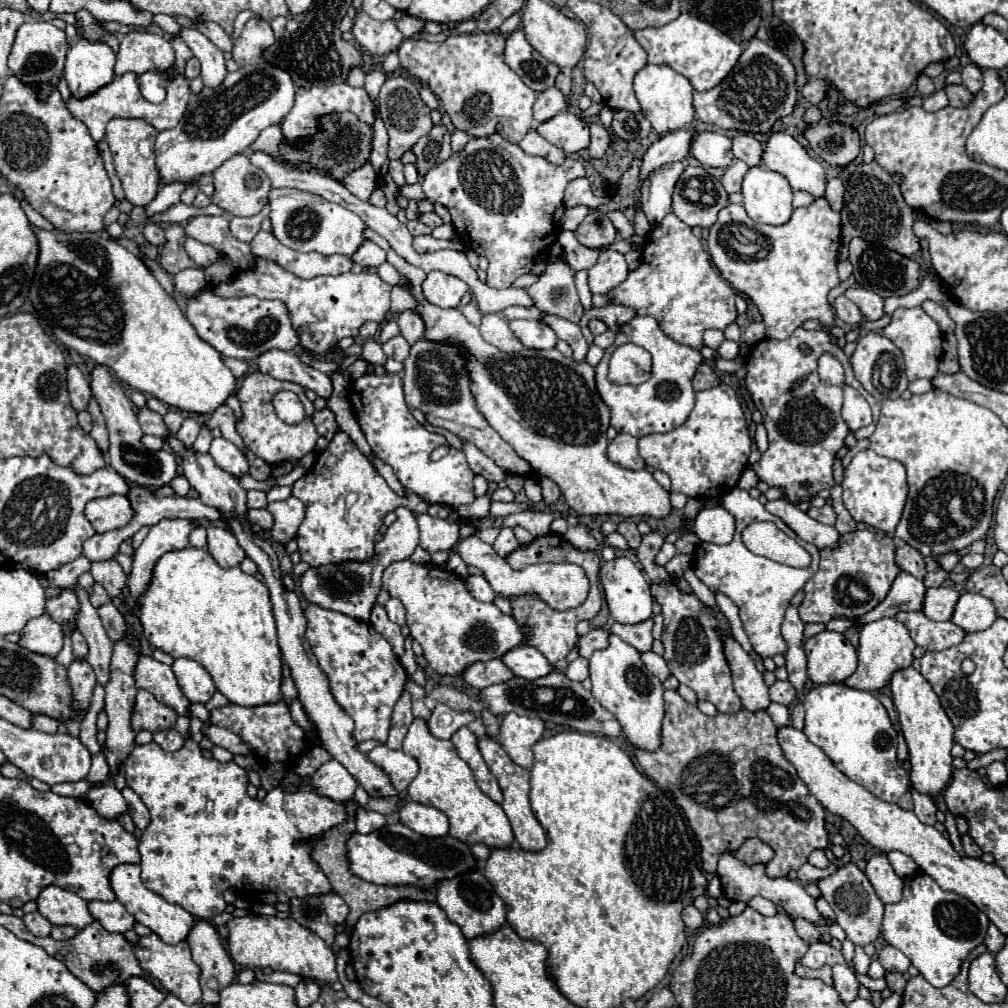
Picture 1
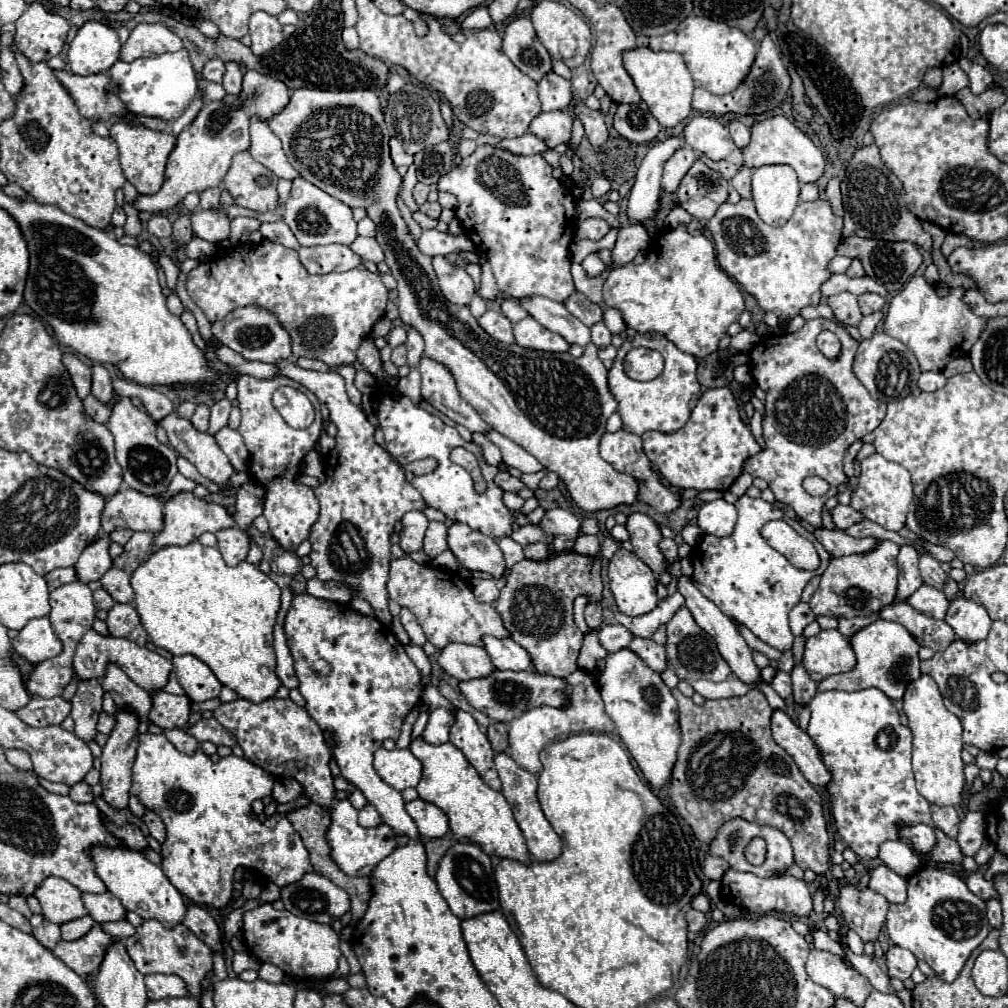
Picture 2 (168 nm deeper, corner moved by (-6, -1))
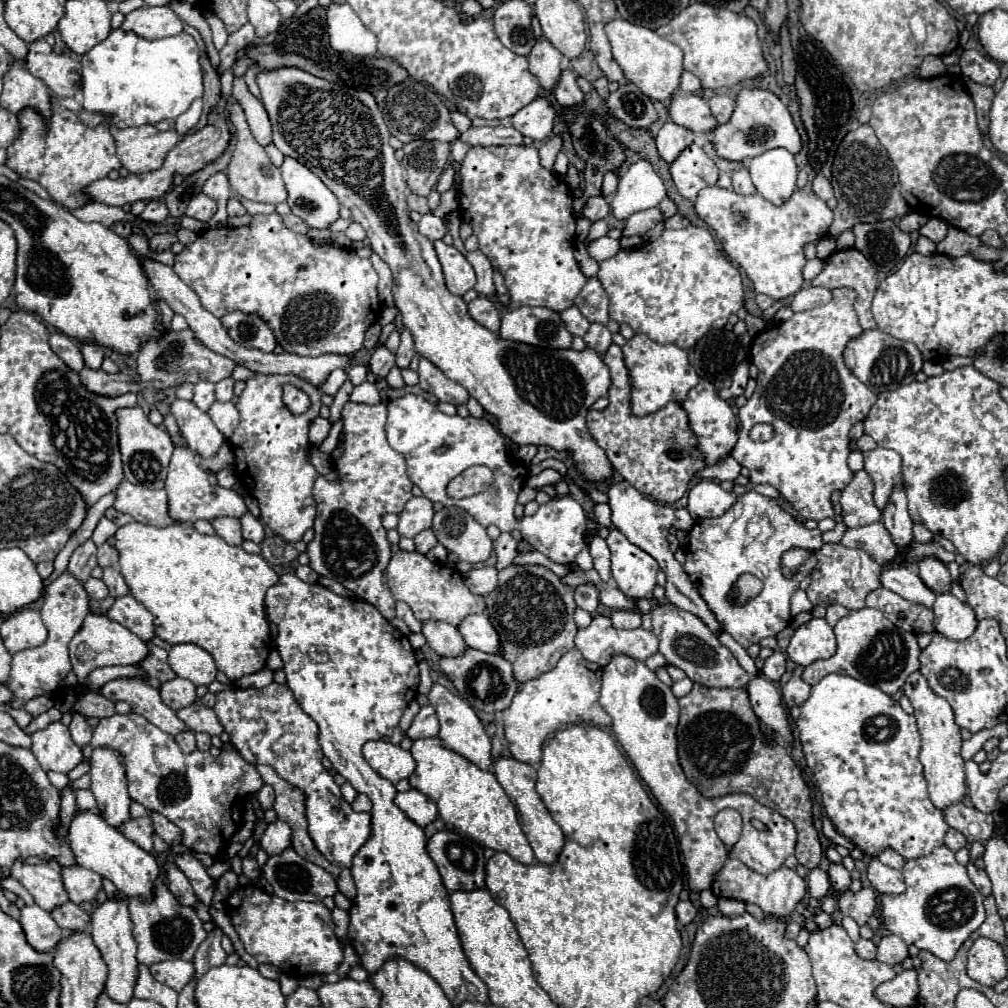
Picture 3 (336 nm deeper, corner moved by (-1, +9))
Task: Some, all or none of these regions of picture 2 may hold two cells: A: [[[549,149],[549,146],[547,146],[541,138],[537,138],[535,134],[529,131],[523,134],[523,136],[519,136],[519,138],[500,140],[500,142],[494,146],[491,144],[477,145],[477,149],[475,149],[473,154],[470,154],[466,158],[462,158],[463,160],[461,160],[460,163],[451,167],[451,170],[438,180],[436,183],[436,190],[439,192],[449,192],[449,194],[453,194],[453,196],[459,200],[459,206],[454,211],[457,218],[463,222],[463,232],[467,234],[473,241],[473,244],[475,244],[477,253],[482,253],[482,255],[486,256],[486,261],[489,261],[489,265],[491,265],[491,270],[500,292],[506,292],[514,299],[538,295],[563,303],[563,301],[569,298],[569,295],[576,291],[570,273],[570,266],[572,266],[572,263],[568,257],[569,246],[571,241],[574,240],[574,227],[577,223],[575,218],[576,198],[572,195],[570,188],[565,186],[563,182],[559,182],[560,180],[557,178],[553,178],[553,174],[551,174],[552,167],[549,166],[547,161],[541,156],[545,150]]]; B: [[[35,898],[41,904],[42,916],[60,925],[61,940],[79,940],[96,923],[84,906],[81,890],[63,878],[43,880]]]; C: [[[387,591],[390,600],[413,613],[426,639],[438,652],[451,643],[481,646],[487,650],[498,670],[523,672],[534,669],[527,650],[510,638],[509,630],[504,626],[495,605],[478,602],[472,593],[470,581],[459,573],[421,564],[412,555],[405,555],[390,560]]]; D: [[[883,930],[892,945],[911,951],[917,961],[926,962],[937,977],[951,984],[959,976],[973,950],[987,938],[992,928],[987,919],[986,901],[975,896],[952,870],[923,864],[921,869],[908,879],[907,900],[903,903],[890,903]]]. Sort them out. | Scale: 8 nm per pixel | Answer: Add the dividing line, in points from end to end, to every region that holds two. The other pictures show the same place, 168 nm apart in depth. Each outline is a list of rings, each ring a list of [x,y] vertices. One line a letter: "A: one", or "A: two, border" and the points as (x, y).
A: two, border (496, 146), (506, 148), (513, 153), (540, 155)
B: two, border (88, 915), (73, 919), (59, 924)
C: two, border (509, 638), (497, 638), (486, 635), (482, 639), (484, 646)
D: one

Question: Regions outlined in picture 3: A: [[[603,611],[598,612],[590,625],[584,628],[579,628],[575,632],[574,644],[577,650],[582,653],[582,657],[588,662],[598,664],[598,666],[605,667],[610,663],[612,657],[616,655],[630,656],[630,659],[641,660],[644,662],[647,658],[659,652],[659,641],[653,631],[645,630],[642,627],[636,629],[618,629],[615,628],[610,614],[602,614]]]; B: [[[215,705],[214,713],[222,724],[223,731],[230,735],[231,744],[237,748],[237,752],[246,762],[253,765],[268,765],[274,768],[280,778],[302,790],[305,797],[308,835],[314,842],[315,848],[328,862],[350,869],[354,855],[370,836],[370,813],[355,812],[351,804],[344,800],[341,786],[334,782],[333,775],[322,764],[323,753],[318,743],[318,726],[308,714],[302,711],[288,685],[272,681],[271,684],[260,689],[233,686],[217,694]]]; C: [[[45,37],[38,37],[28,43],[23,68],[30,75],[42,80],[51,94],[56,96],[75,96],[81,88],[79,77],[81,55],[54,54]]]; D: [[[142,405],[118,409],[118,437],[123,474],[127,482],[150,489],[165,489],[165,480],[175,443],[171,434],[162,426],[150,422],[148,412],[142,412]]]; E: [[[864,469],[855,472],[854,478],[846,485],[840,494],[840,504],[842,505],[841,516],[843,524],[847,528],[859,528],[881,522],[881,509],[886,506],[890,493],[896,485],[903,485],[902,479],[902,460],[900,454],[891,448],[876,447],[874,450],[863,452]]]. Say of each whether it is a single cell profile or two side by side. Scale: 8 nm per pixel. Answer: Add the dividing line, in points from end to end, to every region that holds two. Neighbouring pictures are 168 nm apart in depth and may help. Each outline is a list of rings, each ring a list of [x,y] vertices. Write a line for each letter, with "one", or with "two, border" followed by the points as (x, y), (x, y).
A: one
B: one
C: one
D: one
E: two, border (865, 468), (873, 482), (873, 501), (881, 508)

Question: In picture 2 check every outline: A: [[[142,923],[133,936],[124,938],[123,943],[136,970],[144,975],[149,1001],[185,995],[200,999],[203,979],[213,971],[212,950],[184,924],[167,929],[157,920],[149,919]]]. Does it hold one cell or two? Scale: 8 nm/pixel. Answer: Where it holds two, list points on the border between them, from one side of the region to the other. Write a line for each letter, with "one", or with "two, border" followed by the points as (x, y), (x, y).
A: two, border (144, 975), (146, 973), (176, 975), (184, 983), (188, 994)

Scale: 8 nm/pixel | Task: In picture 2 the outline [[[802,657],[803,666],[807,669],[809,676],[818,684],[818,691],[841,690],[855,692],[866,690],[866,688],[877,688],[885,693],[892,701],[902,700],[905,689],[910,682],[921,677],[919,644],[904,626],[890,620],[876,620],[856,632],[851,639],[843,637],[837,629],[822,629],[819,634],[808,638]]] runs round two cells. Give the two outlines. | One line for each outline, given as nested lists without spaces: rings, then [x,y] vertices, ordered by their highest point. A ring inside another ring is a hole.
[[[876,620],[856,632],[850,639],[857,664],[850,672],[825,678],[818,685],[818,691],[841,690],[855,692],[866,688],[877,688],[892,701],[902,700],[910,682],[921,677],[919,644],[904,626],[890,620]]]
[[[822,629],[806,641],[802,663],[816,684],[855,668],[857,658],[850,639],[843,637],[839,630]]]

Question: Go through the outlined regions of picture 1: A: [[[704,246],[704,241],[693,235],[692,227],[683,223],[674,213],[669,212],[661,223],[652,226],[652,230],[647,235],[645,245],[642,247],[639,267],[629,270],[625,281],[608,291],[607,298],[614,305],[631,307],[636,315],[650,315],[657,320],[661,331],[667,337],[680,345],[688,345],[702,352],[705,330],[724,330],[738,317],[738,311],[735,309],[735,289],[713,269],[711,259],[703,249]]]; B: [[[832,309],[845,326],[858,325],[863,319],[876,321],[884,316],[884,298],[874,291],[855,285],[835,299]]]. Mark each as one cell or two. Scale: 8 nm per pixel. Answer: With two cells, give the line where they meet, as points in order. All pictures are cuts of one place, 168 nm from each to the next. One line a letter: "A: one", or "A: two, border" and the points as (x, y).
A: one
B: two, border (845, 294), (858, 308), (864, 318)

